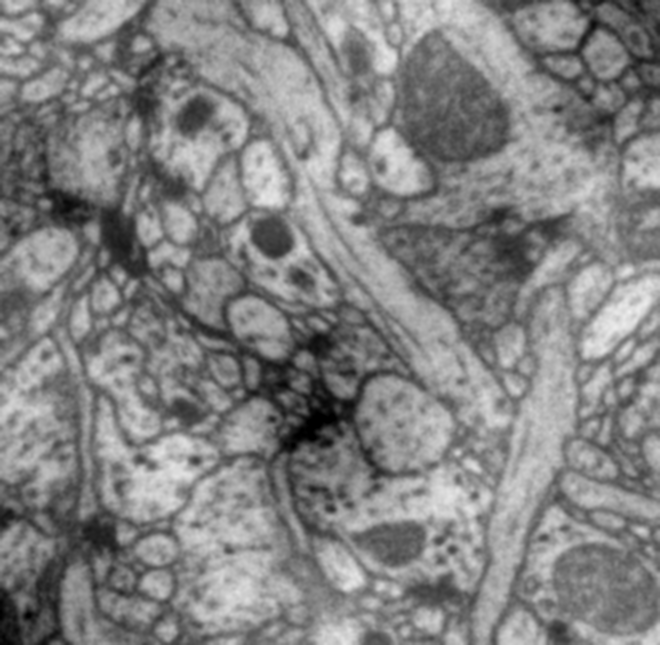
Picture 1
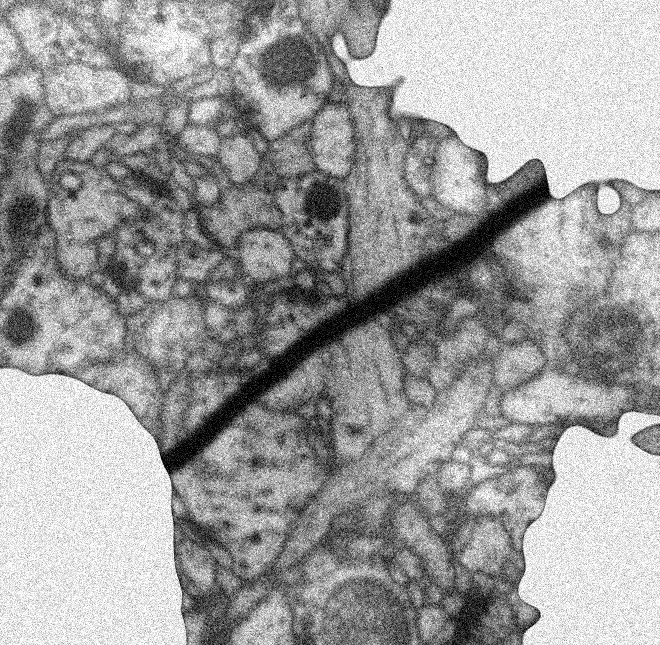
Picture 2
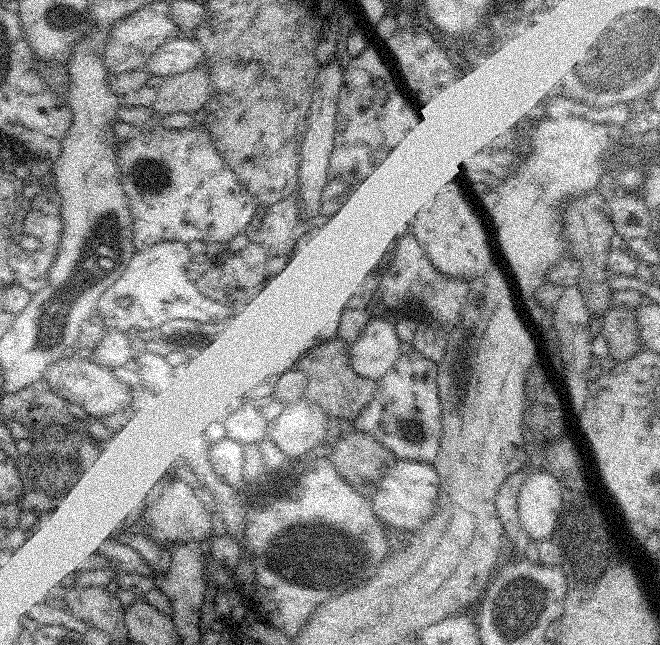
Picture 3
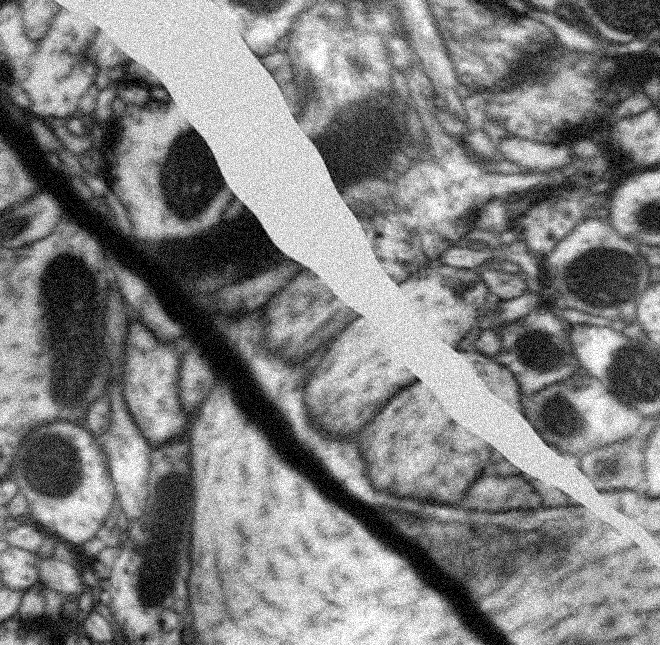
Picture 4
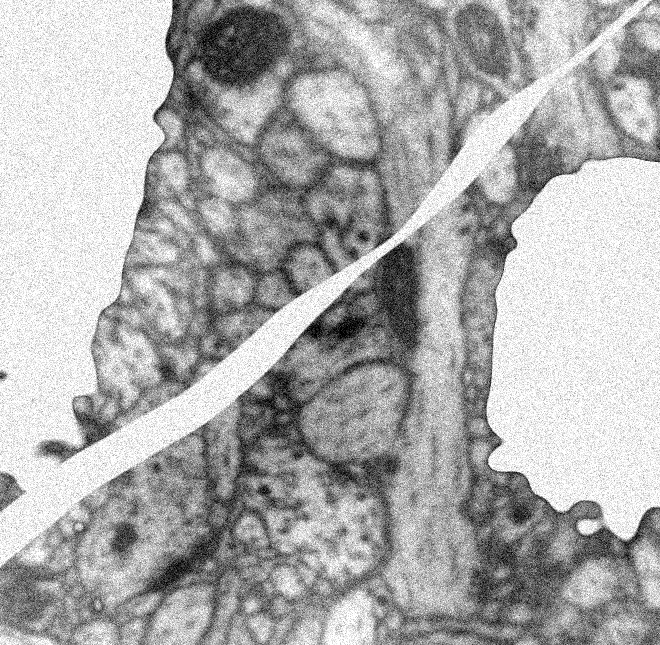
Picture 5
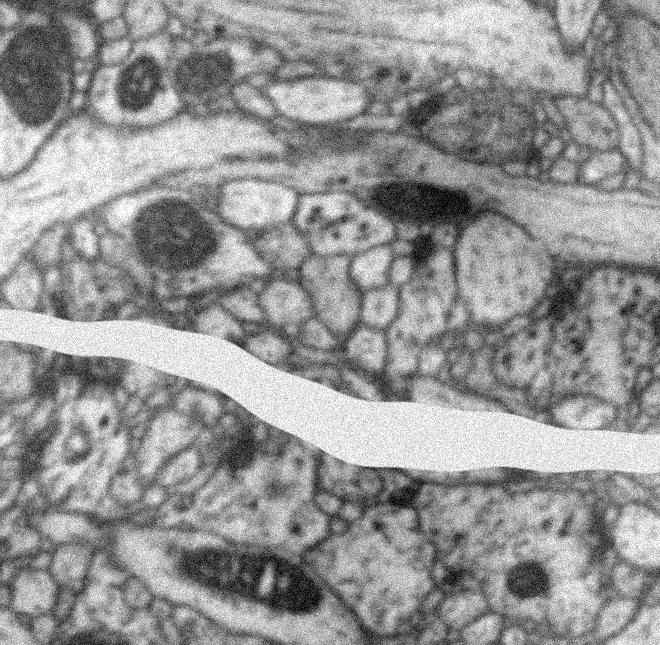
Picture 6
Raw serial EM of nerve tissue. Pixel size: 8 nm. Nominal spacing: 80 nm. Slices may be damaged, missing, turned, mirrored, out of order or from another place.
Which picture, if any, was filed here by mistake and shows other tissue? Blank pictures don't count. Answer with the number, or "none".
4

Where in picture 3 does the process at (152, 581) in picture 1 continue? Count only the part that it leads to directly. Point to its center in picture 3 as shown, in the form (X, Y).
(180, 54)

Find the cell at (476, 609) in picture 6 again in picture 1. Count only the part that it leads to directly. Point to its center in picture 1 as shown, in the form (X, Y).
(159, 550)

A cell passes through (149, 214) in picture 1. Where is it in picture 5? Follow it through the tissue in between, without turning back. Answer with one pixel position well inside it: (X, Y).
(174, 178)

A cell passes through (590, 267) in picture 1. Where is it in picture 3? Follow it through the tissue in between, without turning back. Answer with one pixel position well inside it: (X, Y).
(619, 325)

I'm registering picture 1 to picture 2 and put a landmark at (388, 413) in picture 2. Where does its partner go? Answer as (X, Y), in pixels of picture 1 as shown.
(510, 420)

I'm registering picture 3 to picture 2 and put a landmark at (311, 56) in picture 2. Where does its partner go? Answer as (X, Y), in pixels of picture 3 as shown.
(346, 572)

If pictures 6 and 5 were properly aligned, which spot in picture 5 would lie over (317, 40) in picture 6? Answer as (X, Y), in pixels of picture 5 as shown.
(552, 148)

